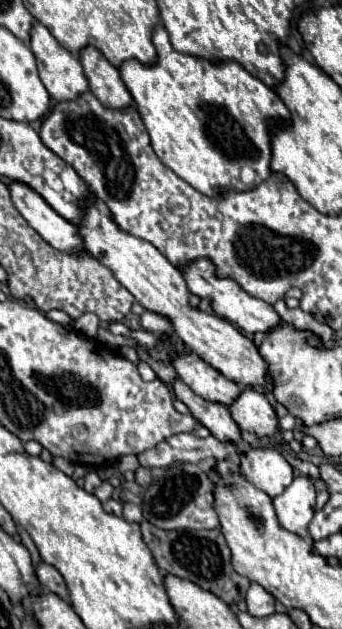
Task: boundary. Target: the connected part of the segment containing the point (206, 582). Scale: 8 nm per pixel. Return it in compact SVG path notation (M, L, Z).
M141 521L141 533L143 533L143 539L149 545L149 549L163 573L167 573L167 575L171 573L179 579L193 581L201 589L217 595L227 605L233 605L233 603L239 603L241 599L245 599L245 593L247 593L251 581L247 577L235 573L235 569L231 567L231 551L225 543L221 529L165 531L165 529L151 525L149 521Z

